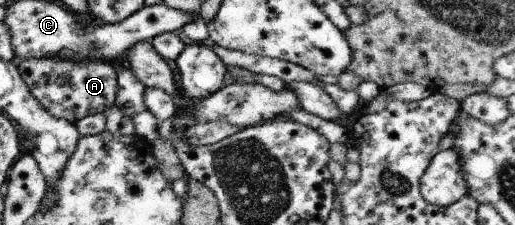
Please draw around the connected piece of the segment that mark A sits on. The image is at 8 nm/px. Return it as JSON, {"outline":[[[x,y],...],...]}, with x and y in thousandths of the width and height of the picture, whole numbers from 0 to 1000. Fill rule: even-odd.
{"outline":[[[87,249],[54,262],[35,289],[41,342],[54,378],[66,436],[101,511],[113,529],[128,529],[146,551],[153,533],[219,476],[227,431],[227,320],[221,276],[202,262],[173,271],[142,271],[126,258]],[[136,320],[140,356],[132,373],[113,373],[117,329]]]}

